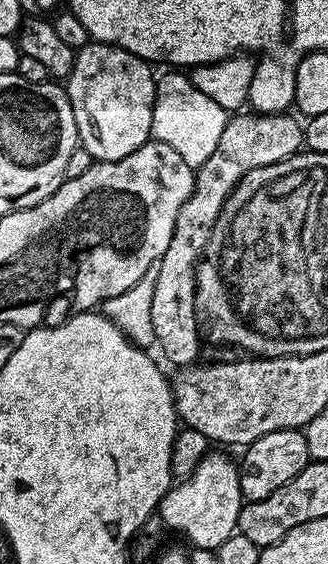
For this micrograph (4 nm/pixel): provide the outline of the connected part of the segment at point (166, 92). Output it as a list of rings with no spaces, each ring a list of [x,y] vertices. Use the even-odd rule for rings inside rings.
[[[172,69],[169,72],[169,75],[161,74],[156,80],[152,139],[170,145],[170,149],[174,149],[186,165],[195,169],[203,165],[210,153],[214,153],[222,137],[222,129],[226,129],[228,124],[230,112],[222,109],[218,101],[206,97],[206,93],[202,93],[202,89],[198,89],[198,85],[194,85],[183,70]]]

